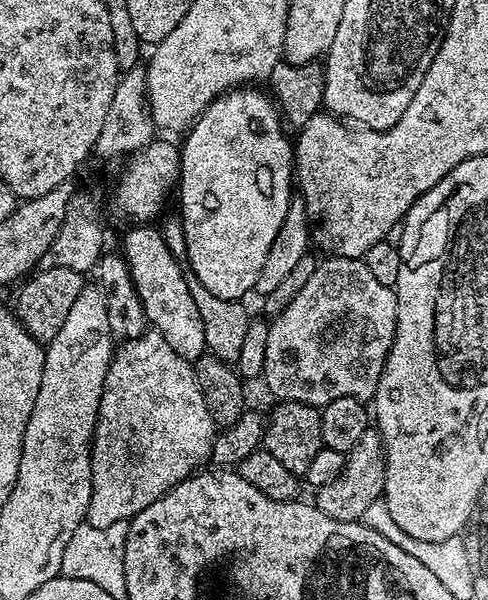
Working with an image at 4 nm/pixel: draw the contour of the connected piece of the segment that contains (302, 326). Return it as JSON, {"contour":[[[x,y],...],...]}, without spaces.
{"contour":[[[325,256],[317,263],[315,272],[307,280],[307,284],[297,292],[297,295],[281,314],[276,315],[269,322],[269,331],[267,332],[266,360],[263,373],[263,381],[269,390],[293,390],[284,394],[283,398],[287,402],[293,400],[302,402],[305,408],[324,408],[331,405],[333,401],[340,397],[356,398],[361,404],[368,403],[373,395],[377,393],[377,385],[381,379],[381,370],[385,367],[385,357],[389,354],[389,349],[393,343],[393,337],[397,335],[397,291],[387,284],[379,284],[375,276],[371,276],[371,268],[360,258],[342,258],[340,256]]]}

